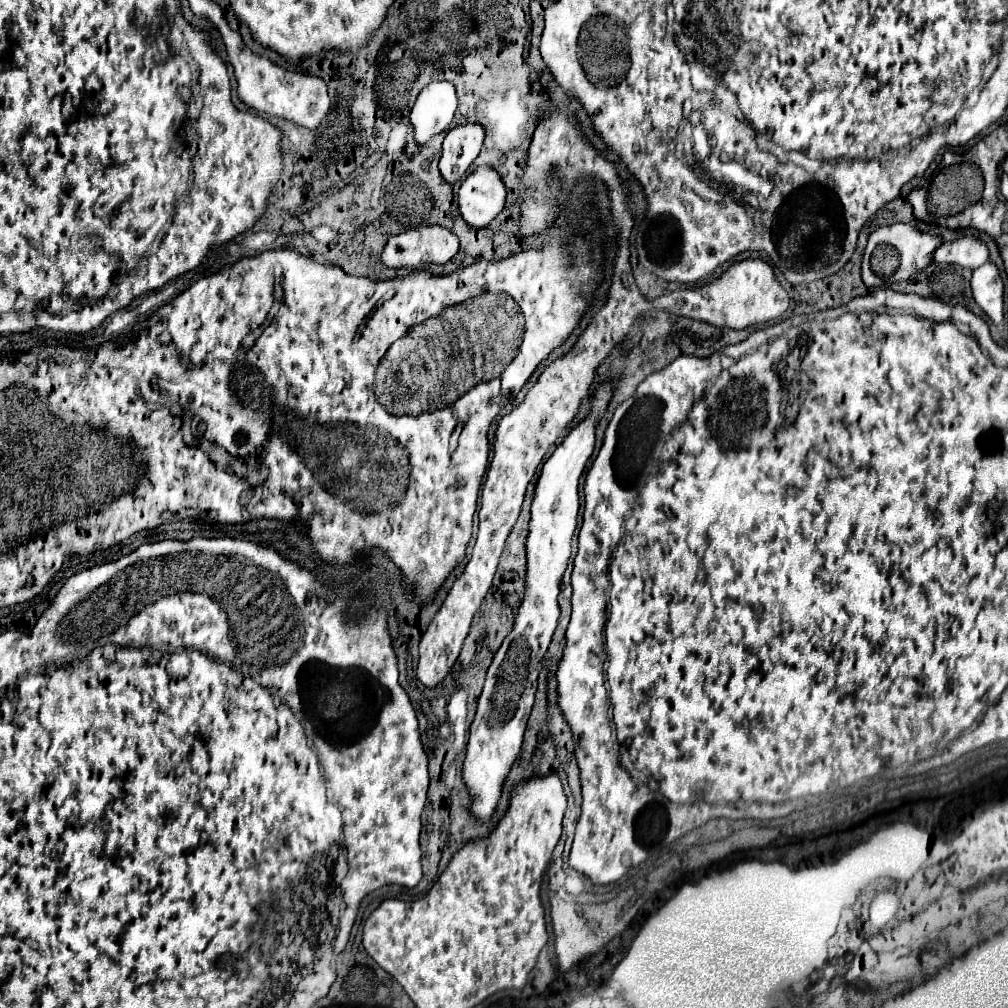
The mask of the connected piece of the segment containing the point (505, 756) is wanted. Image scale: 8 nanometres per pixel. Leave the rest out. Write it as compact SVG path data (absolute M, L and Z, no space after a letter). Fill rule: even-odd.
M611 382L603 384L599 392L591 396L587 418L567 434L567 438L557 446L553 456L545 462L541 476L537 478L531 504L529 534L525 544L527 550L525 596L517 610L511 632L505 636L501 648L497 650L487 670L487 680L483 686L483 694L477 702L477 714L471 724L467 758L463 764L463 778L473 796L471 810L481 820L493 816L501 796L503 780L521 750L523 732L535 700L541 662L559 620L557 596L561 590L559 586L567 568L567 560L571 556L571 538L575 532L577 510L579 510L577 484L595 446L595 424L605 412L609 398L611 398Z

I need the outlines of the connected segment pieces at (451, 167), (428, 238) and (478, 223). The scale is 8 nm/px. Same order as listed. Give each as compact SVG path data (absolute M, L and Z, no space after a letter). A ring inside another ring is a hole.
M479 124L453 126L445 140L439 158L439 172L443 182L455 184L465 176L465 170L479 156L485 132Z
M421 226L415 230L407 230L403 234L391 236L381 252L381 264L385 268L409 268L409 270L425 270L429 266L445 266L459 250L459 240L451 230L439 226Z
M477 168L469 174L457 194L457 210L471 230L487 228L503 210L505 186L491 168Z

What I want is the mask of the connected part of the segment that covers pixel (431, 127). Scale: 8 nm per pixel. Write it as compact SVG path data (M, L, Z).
M431 82L419 96L409 112L409 124L413 128L413 138L419 148L429 144L435 134L445 132L453 124L453 114L457 108L455 88L449 82Z

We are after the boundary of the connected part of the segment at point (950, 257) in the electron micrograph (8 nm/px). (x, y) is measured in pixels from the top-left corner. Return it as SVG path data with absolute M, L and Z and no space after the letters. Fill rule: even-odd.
M963 236L955 242L943 244L935 250L935 256L931 262L935 264L951 264L951 266L961 266L961 268L979 268L987 262L989 250L983 242L979 242L973 236Z

